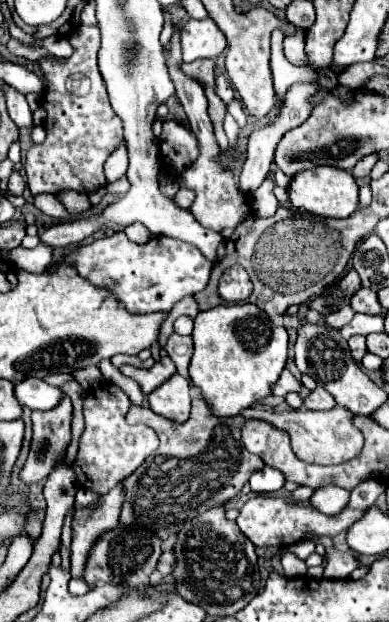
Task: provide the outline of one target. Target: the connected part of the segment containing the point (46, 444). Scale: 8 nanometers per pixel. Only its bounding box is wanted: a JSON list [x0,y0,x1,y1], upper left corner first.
[19,397,71,485]

